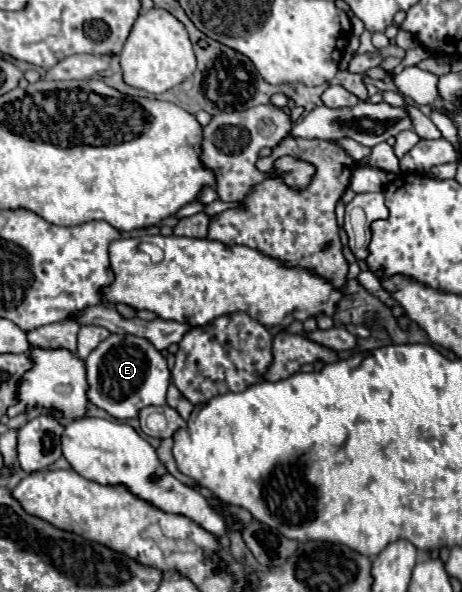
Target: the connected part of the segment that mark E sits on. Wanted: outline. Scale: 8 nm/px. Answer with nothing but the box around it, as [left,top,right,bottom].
[87,333,171,419]

